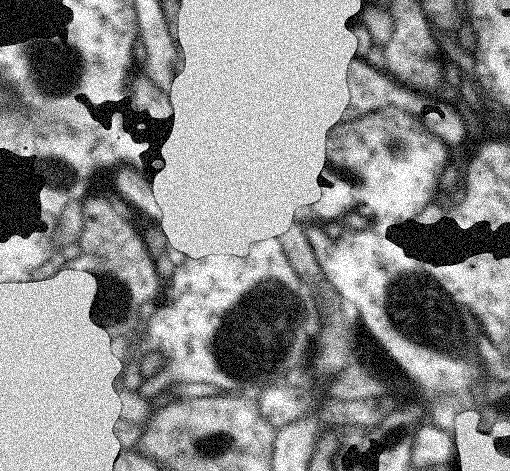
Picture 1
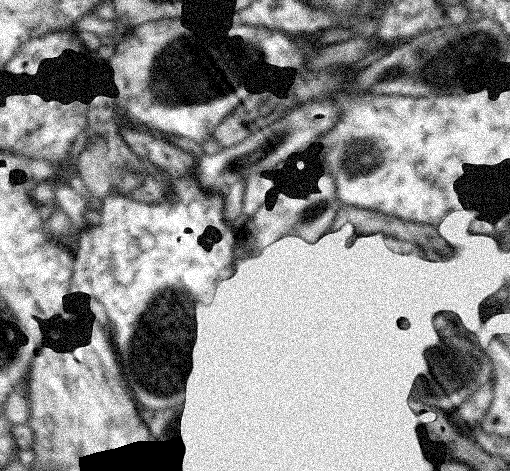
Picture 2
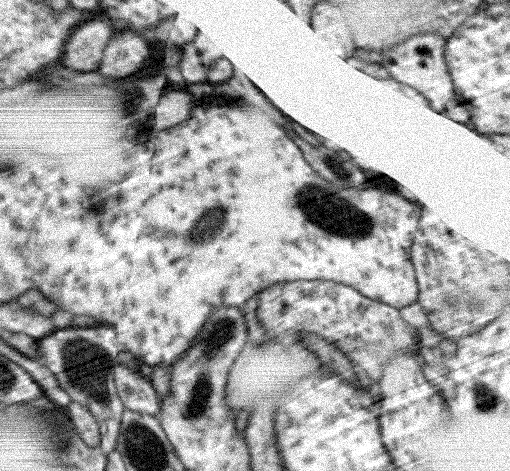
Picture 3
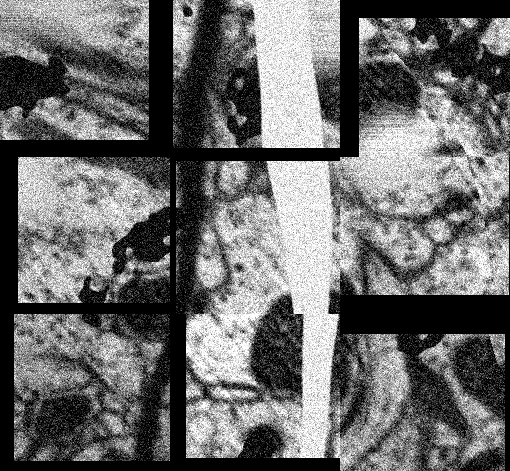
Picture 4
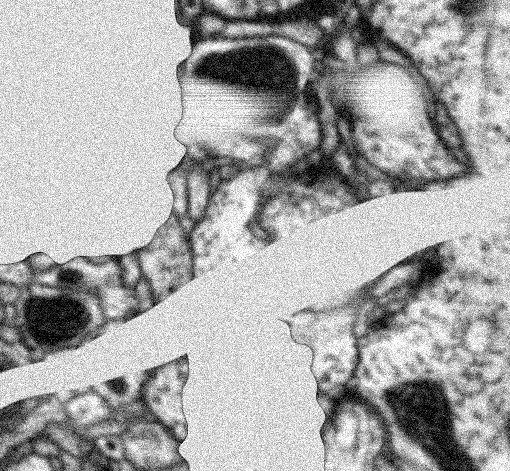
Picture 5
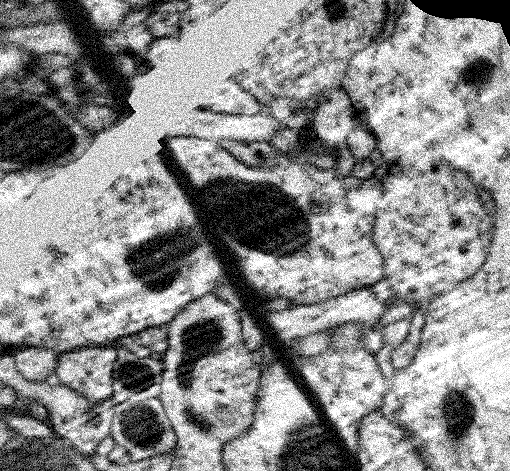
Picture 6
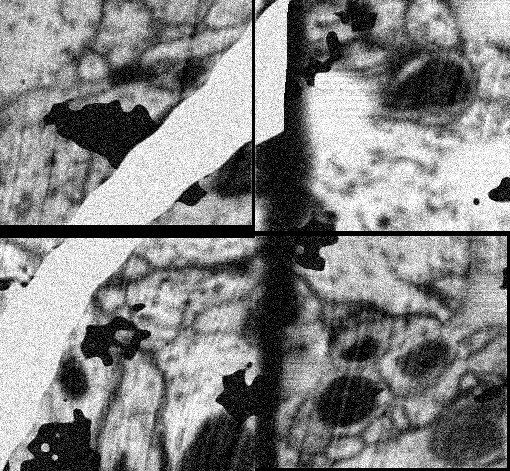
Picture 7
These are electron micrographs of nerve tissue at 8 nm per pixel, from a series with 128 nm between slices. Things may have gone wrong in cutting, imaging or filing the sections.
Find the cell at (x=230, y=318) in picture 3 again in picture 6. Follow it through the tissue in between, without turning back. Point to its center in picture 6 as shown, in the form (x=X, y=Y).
(x=206, y=387)

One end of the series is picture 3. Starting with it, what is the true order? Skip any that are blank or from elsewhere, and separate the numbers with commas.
3, 7, 6, 2, 5, 4, 1

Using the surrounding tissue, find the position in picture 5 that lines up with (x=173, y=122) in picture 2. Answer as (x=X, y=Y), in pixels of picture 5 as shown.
(x=268, y=140)

